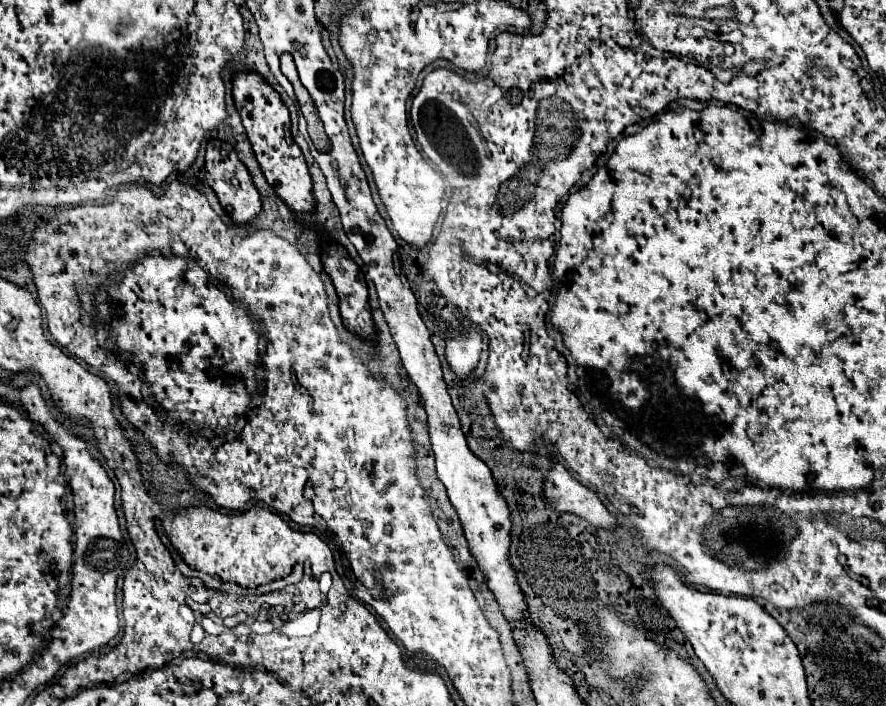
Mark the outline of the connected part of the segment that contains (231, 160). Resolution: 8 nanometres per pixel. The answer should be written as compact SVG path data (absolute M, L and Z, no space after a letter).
M211 141L207 145L207 155L205 155L205 177L207 183L211 185L211 189L217 193L221 207L227 211L227 215L231 217L231 221L235 225L249 225L251 219L255 219L261 211L263 211L263 201L259 191L253 185L253 179L249 177L249 171L245 169L245 165L239 161L237 153L233 151L233 147L229 143L221 143L221 141Z

